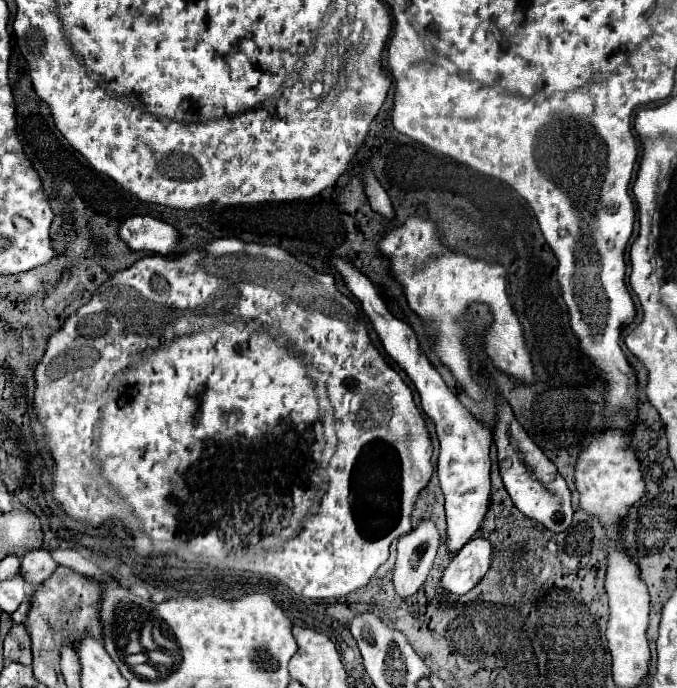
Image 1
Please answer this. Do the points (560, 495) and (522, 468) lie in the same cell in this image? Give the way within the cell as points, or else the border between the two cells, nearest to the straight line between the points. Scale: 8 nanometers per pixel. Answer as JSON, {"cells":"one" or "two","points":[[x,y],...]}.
{"cells":"one","points":[[546,499],[536,496],[511,483]]}

